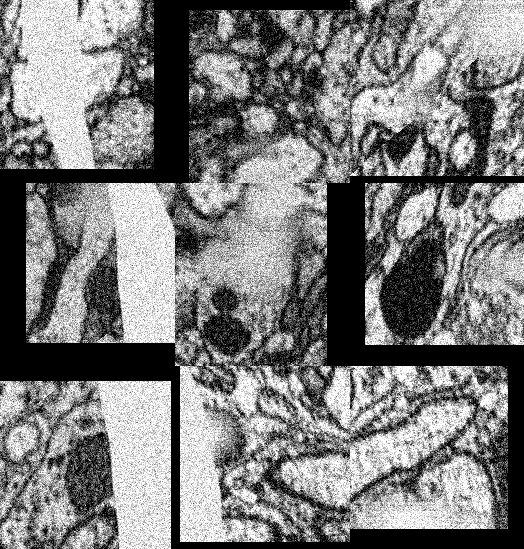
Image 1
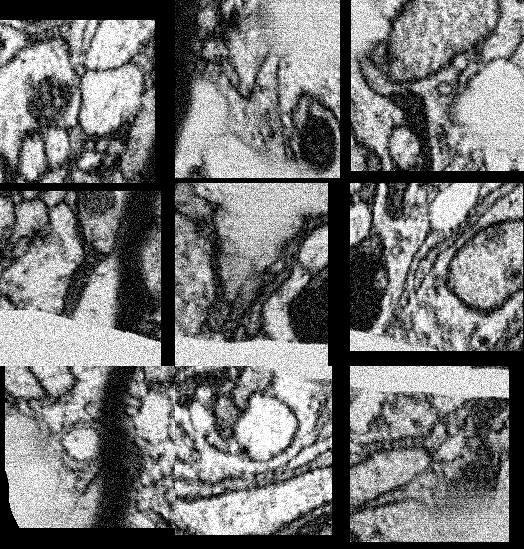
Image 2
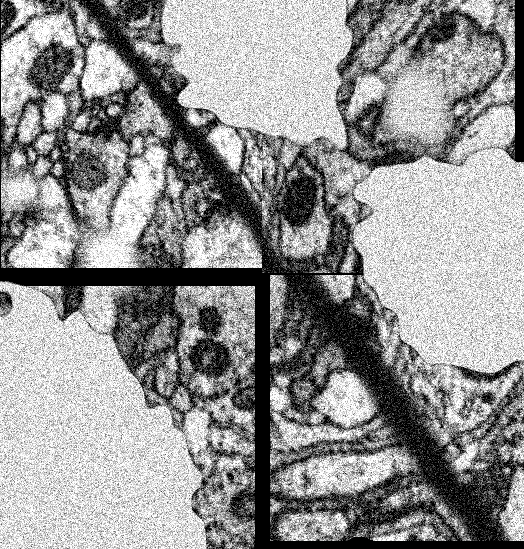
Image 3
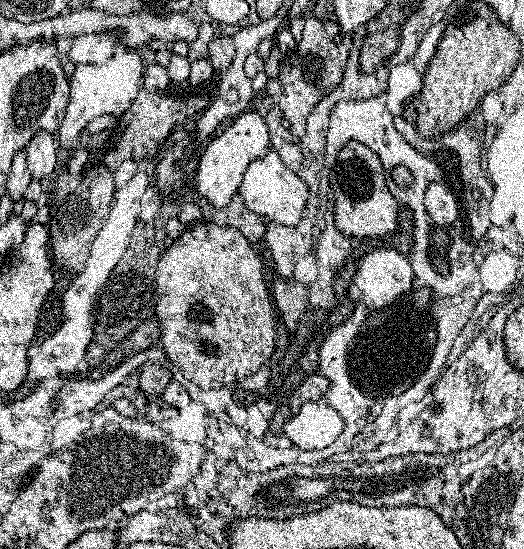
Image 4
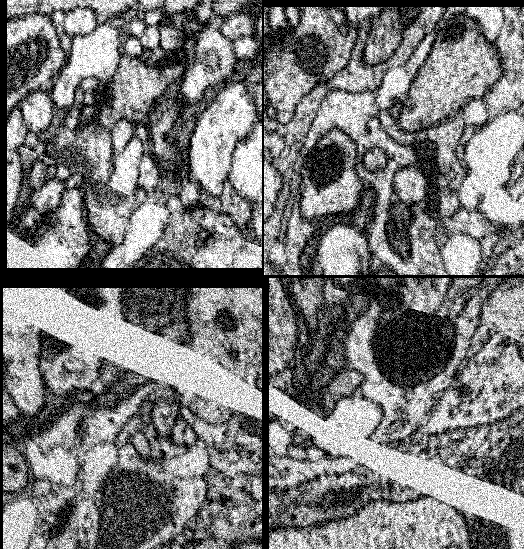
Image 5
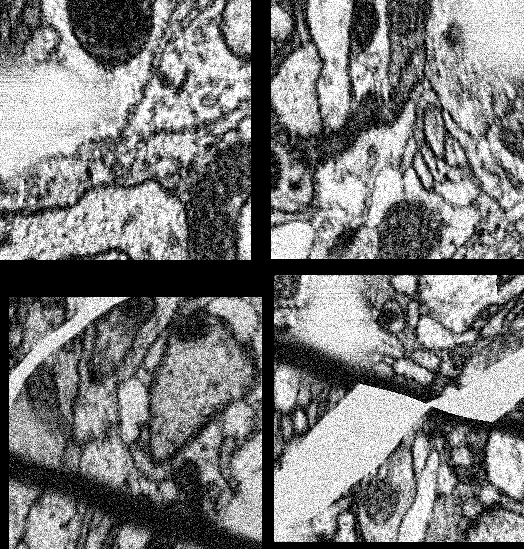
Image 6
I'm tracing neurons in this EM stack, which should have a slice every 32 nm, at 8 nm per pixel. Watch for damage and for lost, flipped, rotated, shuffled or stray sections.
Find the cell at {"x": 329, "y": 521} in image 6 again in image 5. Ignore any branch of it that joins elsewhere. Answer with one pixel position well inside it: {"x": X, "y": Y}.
{"x": 49, "y": 198}

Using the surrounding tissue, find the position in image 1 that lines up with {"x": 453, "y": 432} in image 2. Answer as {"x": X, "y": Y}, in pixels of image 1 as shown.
{"x": 489, "y": 385}

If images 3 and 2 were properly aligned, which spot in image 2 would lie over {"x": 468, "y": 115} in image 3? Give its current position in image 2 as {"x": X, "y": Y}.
{"x": 470, "y": 71}

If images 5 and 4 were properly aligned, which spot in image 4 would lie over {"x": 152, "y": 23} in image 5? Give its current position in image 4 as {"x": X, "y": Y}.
{"x": 182, "y": 54}

